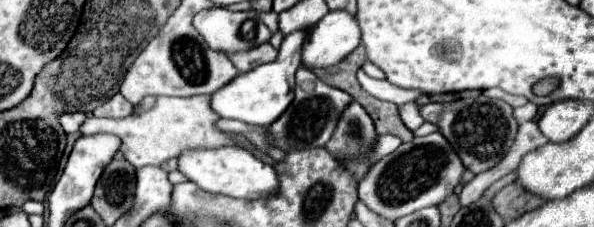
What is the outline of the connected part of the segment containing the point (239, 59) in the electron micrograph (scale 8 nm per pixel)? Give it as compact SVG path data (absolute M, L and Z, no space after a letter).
M264 43L256 49L250 49L250 51L244 51L244 53L230 53L228 59L234 63L234 67L240 73L246 73L250 69L256 69L258 65L276 61L276 55L278 55L278 49L274 49L270 43Z

